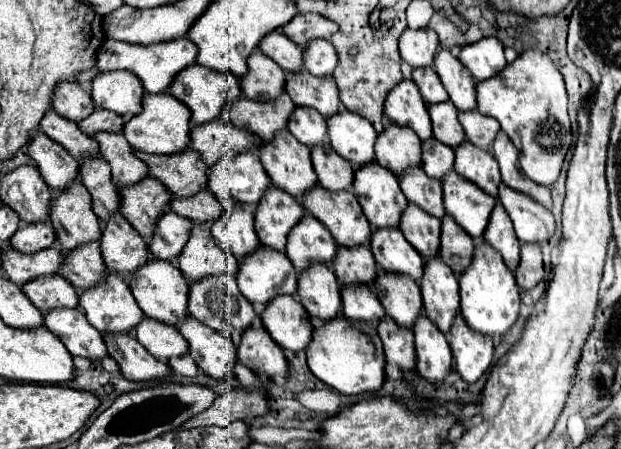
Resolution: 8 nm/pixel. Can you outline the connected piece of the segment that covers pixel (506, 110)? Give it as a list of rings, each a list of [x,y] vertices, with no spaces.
[[[538,49],[520,53],[504,71],[476,85],[476,99],[478,111],[494,117],[518,147],[522,171],[540,185],[552,185],[560,175],[560,167],[572,143],[566,87],[552,59]]]

